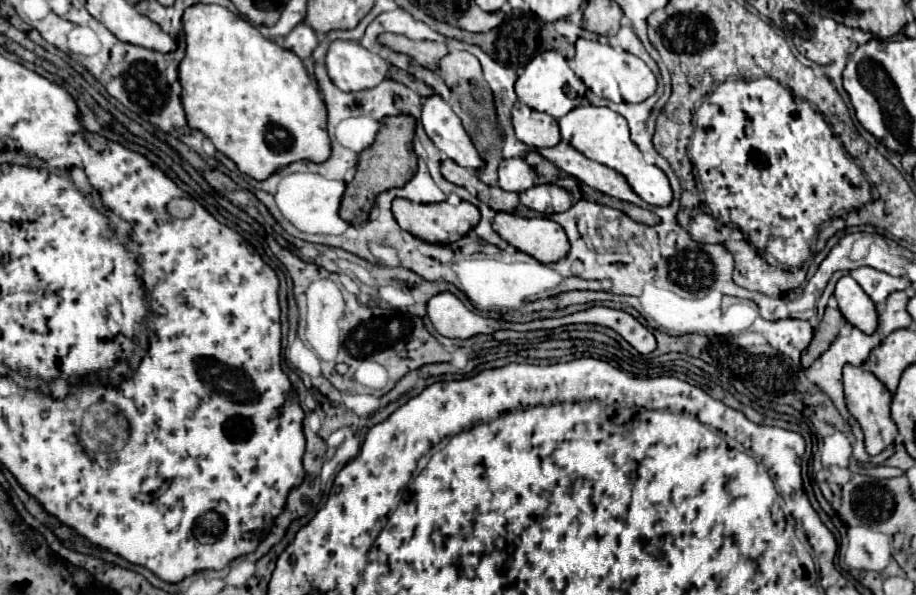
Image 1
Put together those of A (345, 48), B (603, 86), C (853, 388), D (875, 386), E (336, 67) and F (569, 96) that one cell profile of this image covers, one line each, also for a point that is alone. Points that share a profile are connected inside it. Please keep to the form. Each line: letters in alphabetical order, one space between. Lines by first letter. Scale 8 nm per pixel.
A E
B
C D
F

